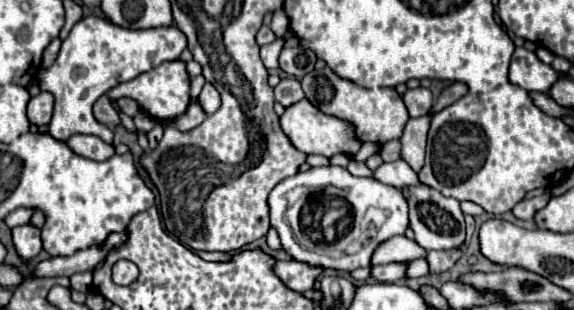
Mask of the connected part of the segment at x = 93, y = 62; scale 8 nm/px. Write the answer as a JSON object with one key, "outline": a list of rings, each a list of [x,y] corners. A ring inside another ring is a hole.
{"outline":[[[87,16],[79,20],[63,40],[57,60],[49,68],[41,68],[37,74],[37,86],[55,96],[49,134],[63,142],[73,134],[93,134],[107,144],[113,144],[113,130],[95,120],[93,104],[119,82],[129,82],[161,62],[177,60],[185,48],[187,38],[177,26],[127,30],[111,24],[107,18]]]}

